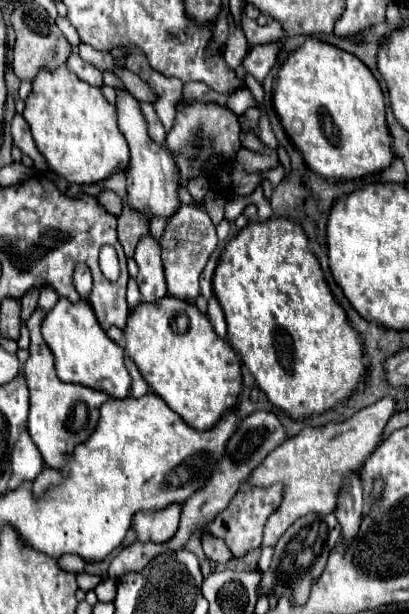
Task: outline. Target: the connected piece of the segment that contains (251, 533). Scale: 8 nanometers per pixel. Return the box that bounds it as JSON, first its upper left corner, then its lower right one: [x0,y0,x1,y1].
[207,486,281,558]

